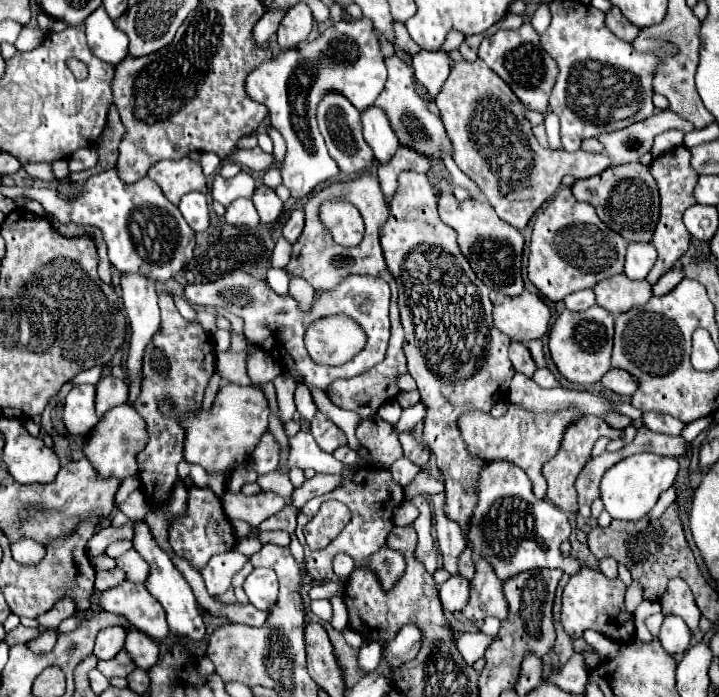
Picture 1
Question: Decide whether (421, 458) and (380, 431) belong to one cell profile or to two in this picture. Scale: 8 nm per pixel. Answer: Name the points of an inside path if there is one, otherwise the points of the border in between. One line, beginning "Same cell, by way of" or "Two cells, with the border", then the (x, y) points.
Two cells, with the border (398, 433), (398, 438), (403, 448), (403, 455)

